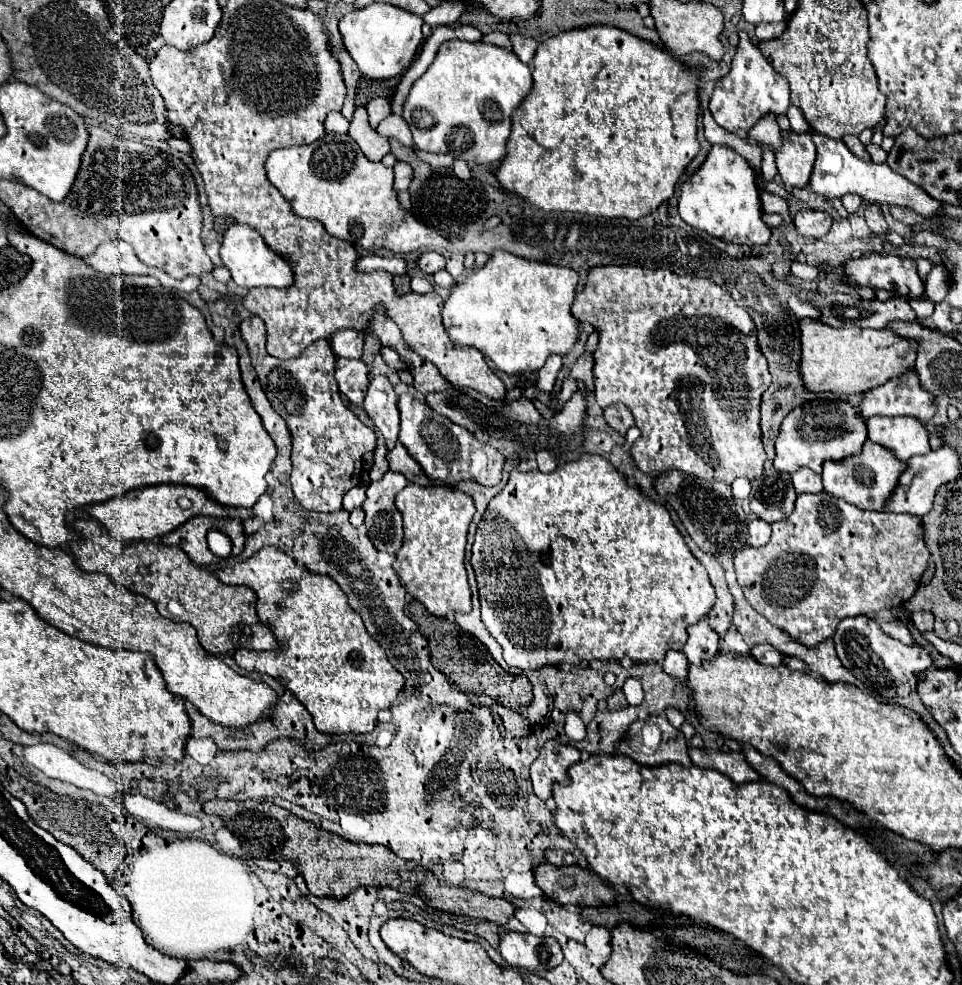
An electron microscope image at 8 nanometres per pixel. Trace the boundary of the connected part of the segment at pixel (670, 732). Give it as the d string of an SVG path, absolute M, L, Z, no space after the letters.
M650 716L650 720L654 724L658 724L660 730L662 730L662 742L660 742L658 750L652 756L646 756L642 752L636 752L630 746L630 742L624 740L622 746L620 746L620 752L626 754L626 756L630 756L630 758L634 758L640 764L646 764L646 766L676 762L676 764L682 764L682 766L690 768L692 766L692 760L688 756L688 742L686 742L684 734L680 730L676 730L674 726L670 726L664 716Z

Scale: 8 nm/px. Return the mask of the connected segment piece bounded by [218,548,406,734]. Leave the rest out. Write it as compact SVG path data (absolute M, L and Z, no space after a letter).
M262 548L262 550L258 550L250 560L246 560L246 562L238 562L238 564L234 564L232 568L222 568L222 570L218 572L218 578L220 578L224 584L244 584L244 586L252 588L252 590L256 592L256 596L258 596L256 608L258 608L258 616L260 616L260 620L266 622L268 628L270 628L270 630L274 632L274 636L278 638L278 650L274 650L274 652L264 652L264 650L262 650L262 652L256 652L256 650L244 650L244 648L236 650L234 660L238 662L240 668L244 668L244 670L248 670L248 672L254 672L254 670L256 670L256 672L270 674L270 676L278 678L280 682L286 680L286 682L282 682L282 684L284 684L288 690L292 690L292 692L296 694L296 698L298 698L298 700L306 706L306 710L312 714L316 728L318 728L320 732L324 732L324 734L344 734L344 732L352 732L352 734L368 734L368 732L374 730L376 720L378 720L378 712L384 710L384 708L388 708L388 706L392 706L392 704L396 702L398 690L404 686L406 680L404 680L404 676L398 674L398 670L386 660L386 654L384 654L384 650L380 648L380 644L378 644L378 642L366 632L366 628L364 628L364 624L362 624L362 618L352 610L352 606L348 604L348 596L340 590L340 586L336 584L336 580L334 580L332 576L310 572L306 566L298 564L296 560L292 560L292 558L290 558L288 554L284 554L282 550L276 550L276 548Z

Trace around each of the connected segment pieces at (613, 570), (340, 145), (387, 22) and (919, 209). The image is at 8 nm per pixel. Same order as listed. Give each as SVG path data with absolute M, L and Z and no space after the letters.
M584 454L580 460L568 462L566 466L558 466L548 474L540 470L532 470L532 472L512 470L508 484L488 504L486 516L482 516L478 524L476 542L472 546L472 566L474 568L534 568L534 572L538 572L538 584L542 584L542 596L546 596L546 608L550 608L550 648L558 652L558 656L550 656L550 660L558 660L560 664L562 660L570 664L580 664L582 660L586 662L594 658L622 660L624 656L628 656L634 662L662 662L668 650L682 650L682 644L686 644L686 636L688 636L686 628L690 624L696 624L702 616L706 616L716 600L706 568L688 550L684 536L678 532L678 528L670 518L670 512L662 504L650 500L638 488L628 486L626 478L608 460L592 454Z
M330 132L330 134L324 134L322 138L318 138L316 142L308 144L308 146L294 146L294 148L274 150L274 152L268 156L268 160L266 160L266 174L268 174L268 180L270 180L270 182L282 192L282 196L292 204L292 210L294 210L298 216L320 220L332 236L342 238L342 240L346 240L346 242L350 242L350 244L354 244L354 246L362 246L364 250L374 252L374 250L386 248L386 250L390 250L392 254L408 254L408 252L414 252L414 250L418 250L418 248L434 248L434 250L436 250L436 248L446 248L446 246L448 246L448 240L446 240L444 236L440 236L440 234L428 230L410 210L404 210L404 208L400 206L400 202L398 202L398 190L394 188L394 170L392 170L392 168L386 168L382 162L372 162L372 160L368 160L368 158L364 156L364 152L360 150L360 146L358 146L348 134L334 134L334 132Z
M372 2L362 10L346 14L338 28L344 38L344 46L358 64L360 72L372 80L390 80L410 68L422 42L422 18L382 2Z
M816 132L812 134L812 140L816 144L818 156L816 156L812 176L810 176L810 188L816 194L820 194L828 200L842 198L846 194L858 194L862 200L868 200L868 202L896 204L896 206L910 208L924 220L930 220L936 226L944 226L946 218L940 214L942 202L930 198L918 184L912 184L902 174L890 170L886 164L868 164L868 162L856 158L842 140L830 140L828 136L818 136Z

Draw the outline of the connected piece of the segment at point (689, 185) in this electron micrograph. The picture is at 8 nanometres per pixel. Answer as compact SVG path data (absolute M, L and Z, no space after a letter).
M714 144L702 166L682 184L678 212L686 224L726 242L740 244L740 240L750 240L752 244L766 244L772 234L760 220L762 202L756 172L744 156L722 144Z

